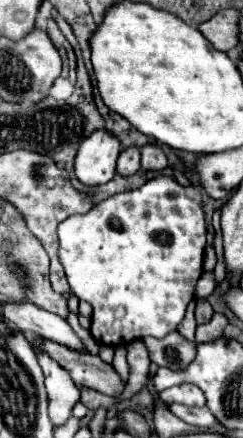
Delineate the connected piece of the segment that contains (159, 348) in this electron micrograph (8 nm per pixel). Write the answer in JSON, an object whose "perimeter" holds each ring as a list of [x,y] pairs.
{"perimeter":[[[171,332],[161,340],[153,340],[147,336],[143,342],[149,350],[151,362],[171,370],[185,370],[197,354],[197,344],[185,340],[179,332]]]}

